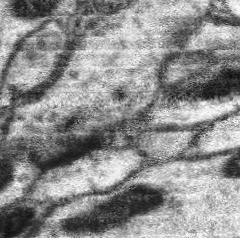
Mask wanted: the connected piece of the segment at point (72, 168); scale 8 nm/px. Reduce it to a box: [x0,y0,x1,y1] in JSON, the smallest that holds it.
[28,146,143,202]

